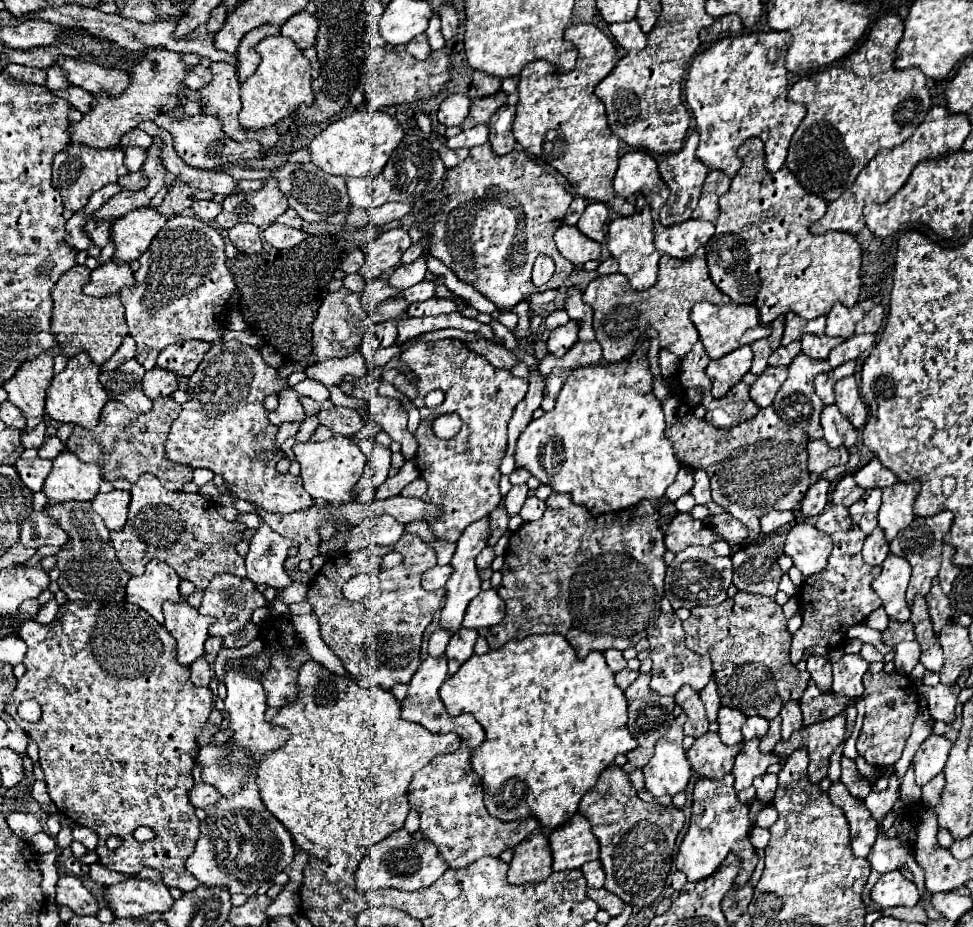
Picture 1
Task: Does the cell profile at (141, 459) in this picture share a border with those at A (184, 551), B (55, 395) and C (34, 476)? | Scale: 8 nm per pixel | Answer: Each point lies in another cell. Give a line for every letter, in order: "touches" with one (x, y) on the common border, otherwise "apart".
A: touches (159, 481)
B: touches (98, 419)
C: apart

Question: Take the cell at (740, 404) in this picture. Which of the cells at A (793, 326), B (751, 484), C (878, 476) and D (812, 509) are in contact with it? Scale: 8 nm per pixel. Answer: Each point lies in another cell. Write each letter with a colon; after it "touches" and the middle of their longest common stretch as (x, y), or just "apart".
A: apart
B: touches (734, 425)
C: apart
D: apart

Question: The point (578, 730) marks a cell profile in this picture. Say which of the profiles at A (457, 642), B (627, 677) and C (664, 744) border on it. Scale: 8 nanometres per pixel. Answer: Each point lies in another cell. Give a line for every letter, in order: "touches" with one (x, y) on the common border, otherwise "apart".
A: touches (461, 666)
B: touches (616, 683)
C: apart

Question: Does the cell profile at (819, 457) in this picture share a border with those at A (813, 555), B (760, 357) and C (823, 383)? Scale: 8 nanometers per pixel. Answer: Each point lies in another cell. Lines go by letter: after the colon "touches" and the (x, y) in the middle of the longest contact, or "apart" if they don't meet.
A: apart
B: apart
C: apart

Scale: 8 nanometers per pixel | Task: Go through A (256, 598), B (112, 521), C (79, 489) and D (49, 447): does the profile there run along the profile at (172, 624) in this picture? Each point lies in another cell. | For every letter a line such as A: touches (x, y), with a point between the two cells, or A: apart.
A: touches (206, 615)
B: apart
C: apart
D: apart

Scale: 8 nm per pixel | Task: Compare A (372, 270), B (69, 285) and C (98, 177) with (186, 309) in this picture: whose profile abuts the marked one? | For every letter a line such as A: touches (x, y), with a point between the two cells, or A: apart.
A: apart
B: touches (124, 312)
C: apart

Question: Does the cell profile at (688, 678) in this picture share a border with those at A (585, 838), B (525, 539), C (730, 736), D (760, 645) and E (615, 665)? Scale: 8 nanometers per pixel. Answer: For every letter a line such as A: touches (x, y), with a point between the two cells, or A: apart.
A: apart
B: touches (652, 623)
C: apart
D: touches (695, 651)
E: apart

